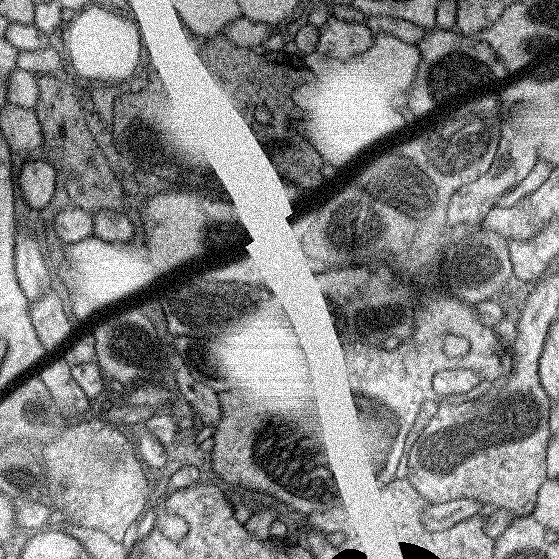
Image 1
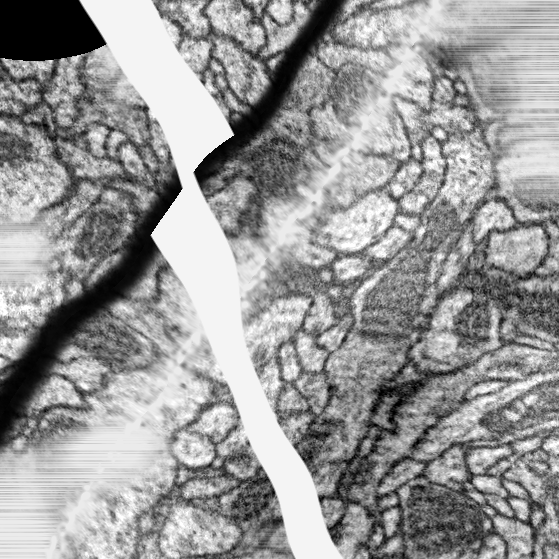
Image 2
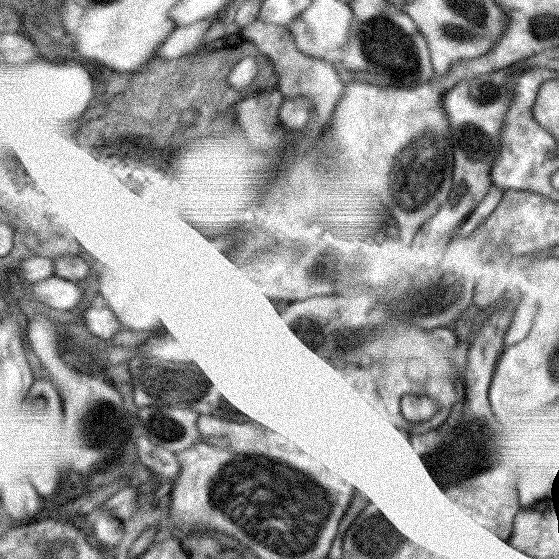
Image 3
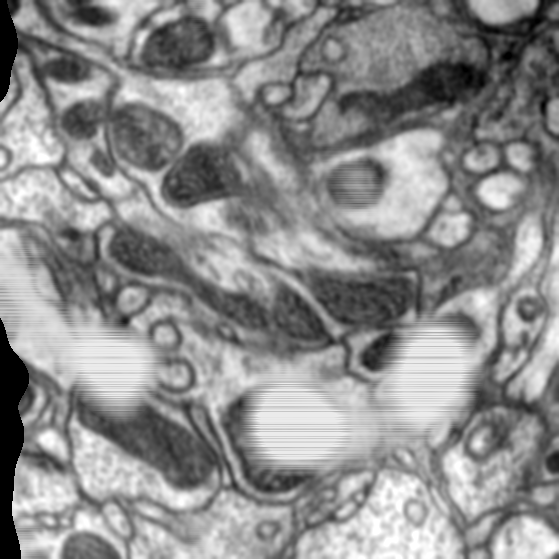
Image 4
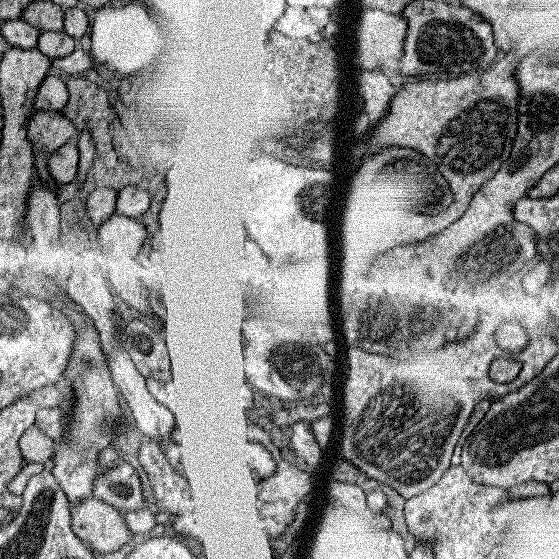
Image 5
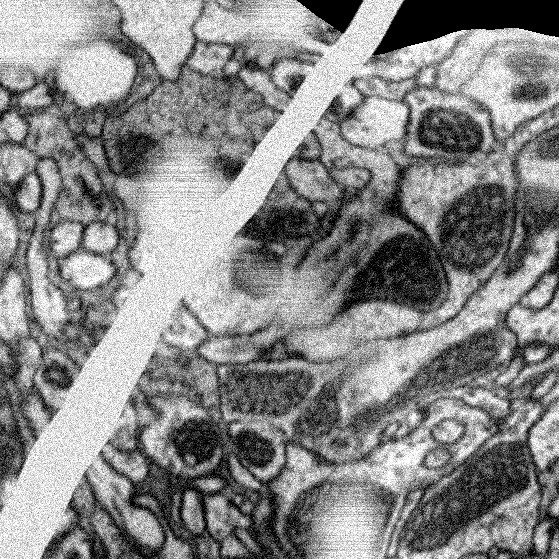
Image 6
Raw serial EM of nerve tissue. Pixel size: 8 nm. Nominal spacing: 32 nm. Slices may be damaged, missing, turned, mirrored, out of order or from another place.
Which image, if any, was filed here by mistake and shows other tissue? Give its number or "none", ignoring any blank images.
2

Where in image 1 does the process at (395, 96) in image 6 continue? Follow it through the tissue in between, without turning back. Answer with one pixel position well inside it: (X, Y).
(406, 31)

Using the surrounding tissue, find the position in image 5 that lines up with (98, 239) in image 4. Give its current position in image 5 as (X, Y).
(533, 239)

